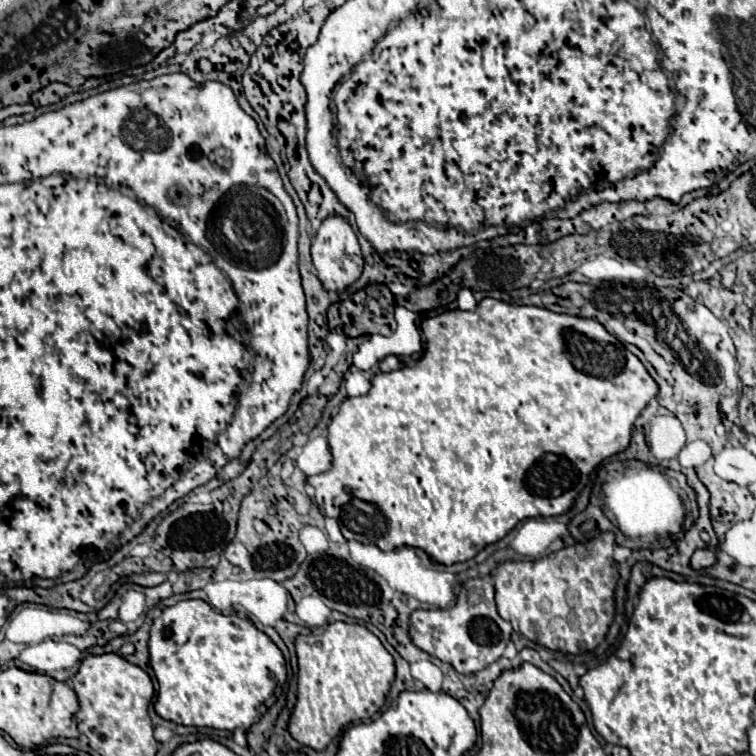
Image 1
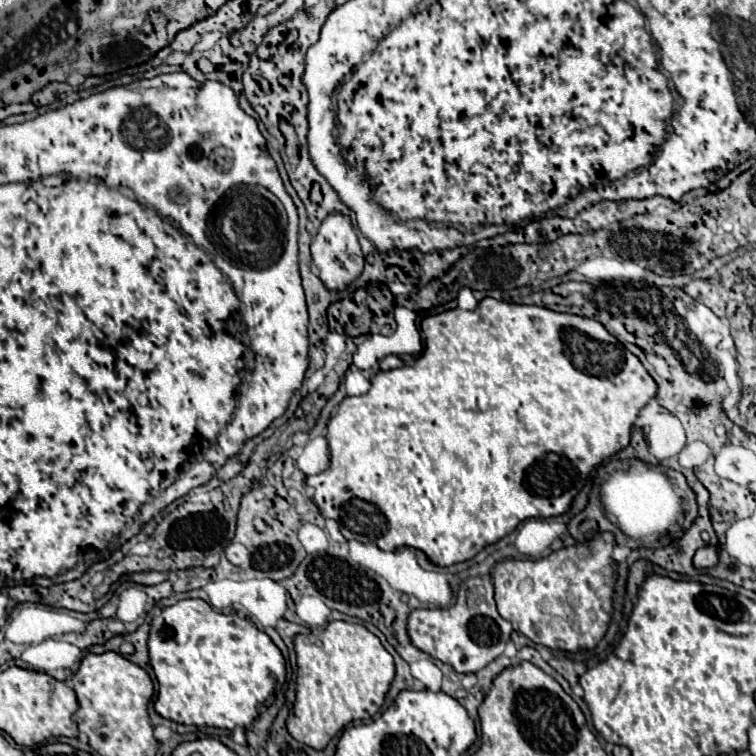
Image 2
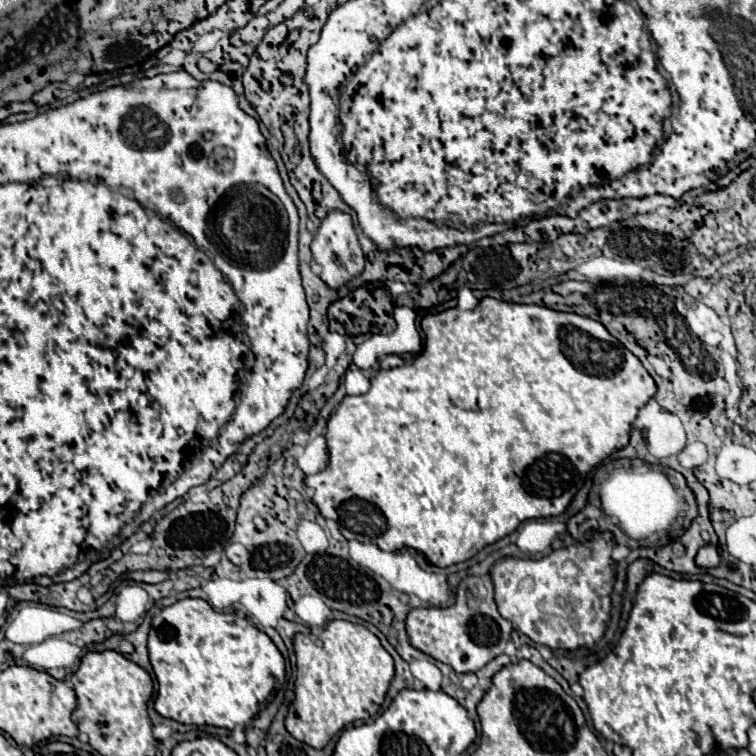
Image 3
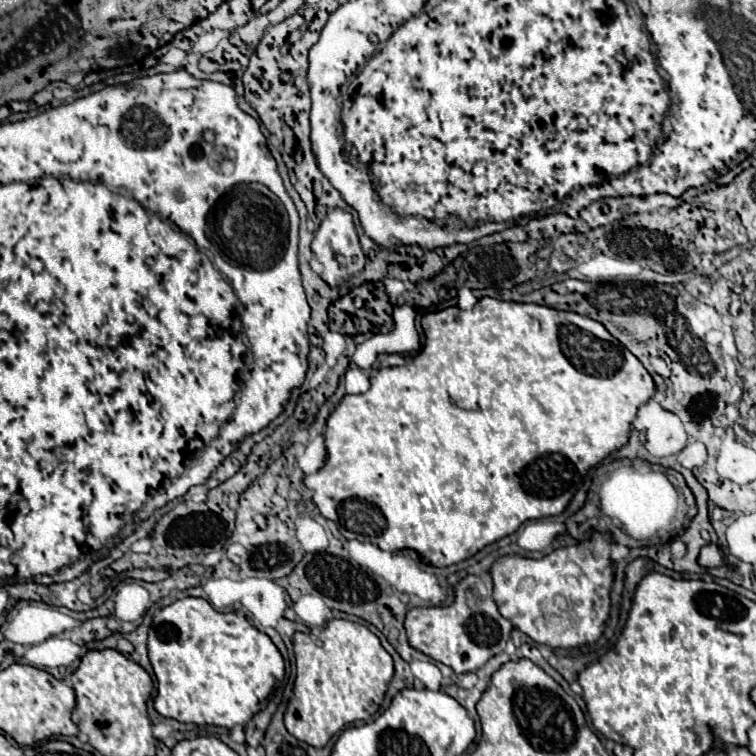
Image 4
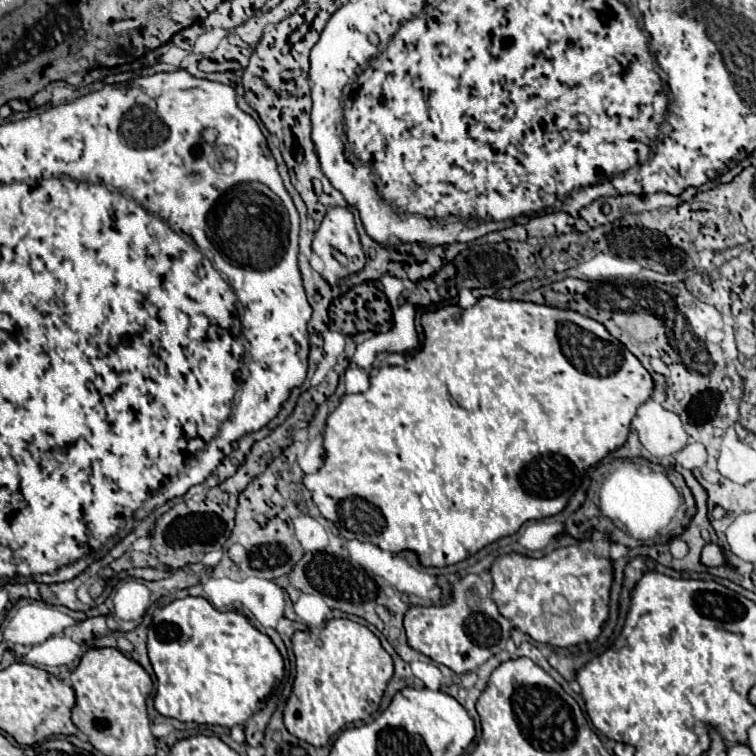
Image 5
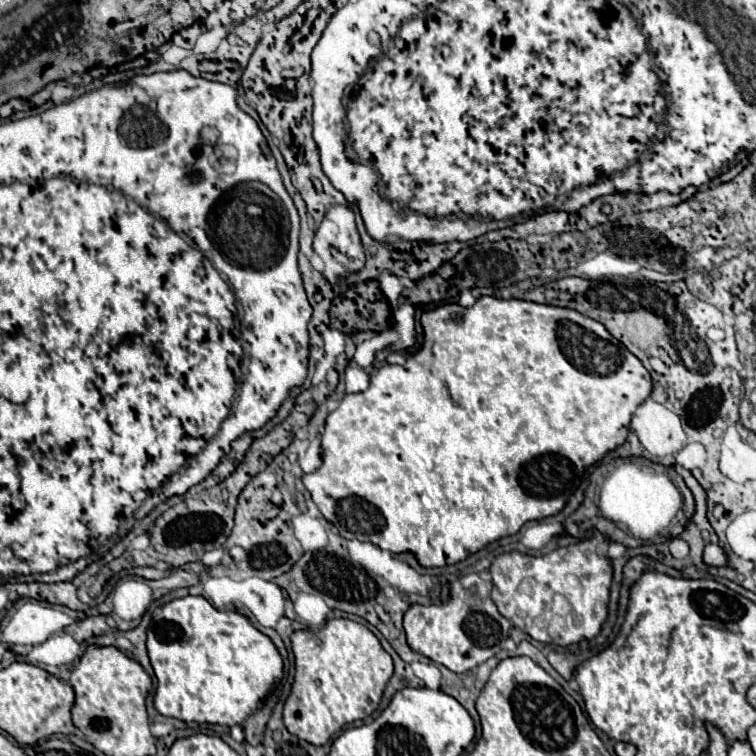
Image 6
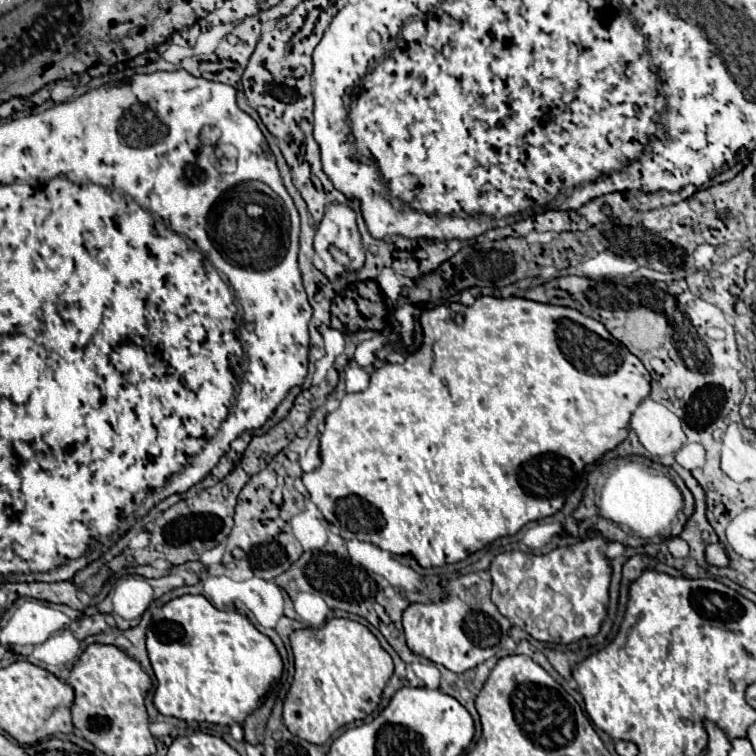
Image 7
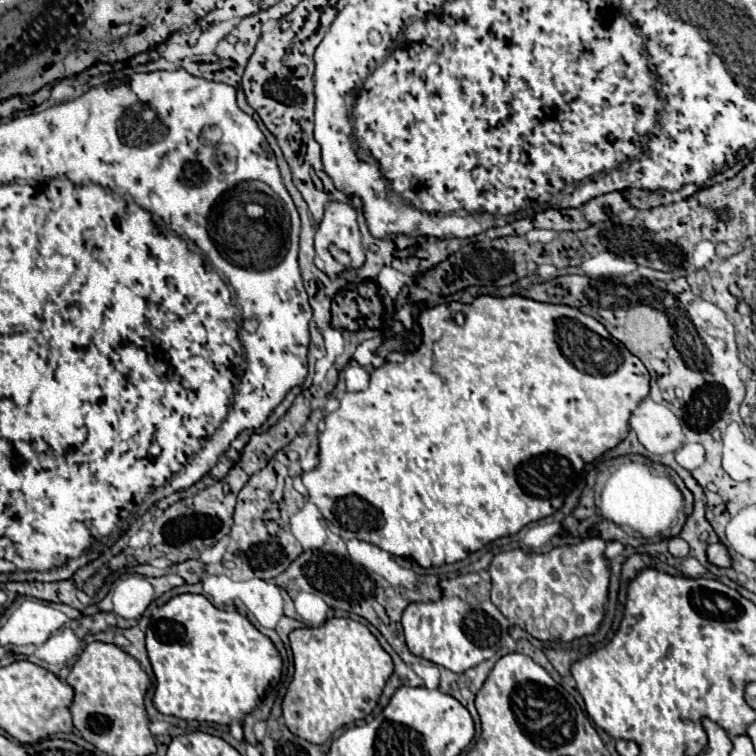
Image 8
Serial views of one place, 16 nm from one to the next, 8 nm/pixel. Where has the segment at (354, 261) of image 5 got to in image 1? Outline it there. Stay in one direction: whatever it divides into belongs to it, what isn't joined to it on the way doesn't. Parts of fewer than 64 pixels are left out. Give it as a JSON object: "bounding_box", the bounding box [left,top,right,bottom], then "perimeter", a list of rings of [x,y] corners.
{"bounding_box":[312,214,364,292],"perimeter":[[[332,214],[320,224],[320,228],[312,240],[312,262],[318,268],[318,278],[328,292],[342,292],[362,274],[364,258],[362,258],[358,238],[356,238],[348,218]]]}

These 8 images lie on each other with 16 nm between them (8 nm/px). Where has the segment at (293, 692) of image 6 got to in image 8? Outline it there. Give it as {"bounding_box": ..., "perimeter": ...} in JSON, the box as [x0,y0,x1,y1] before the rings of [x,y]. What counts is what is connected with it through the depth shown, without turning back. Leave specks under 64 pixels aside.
{"bounding_box":[282,618,392,744],"perimeter":[[[330,618],[318,628],[290,632],[294,678],[284,694],[282,712],[292,734],[322,744],[338,728],[366,718],[378,704],[382,688],[392,674],[392,658],[372,632],[352,618]]]}

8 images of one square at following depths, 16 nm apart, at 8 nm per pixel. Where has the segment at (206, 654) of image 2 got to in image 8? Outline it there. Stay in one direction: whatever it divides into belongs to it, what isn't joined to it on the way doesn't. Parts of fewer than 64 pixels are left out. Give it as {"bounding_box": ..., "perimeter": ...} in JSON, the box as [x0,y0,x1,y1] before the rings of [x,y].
{"bounding_box":[146,594,282,724],"perimeter":[[[178,594],[160,608],[154,608],[152,618],[152,624],[146,630],[146,648],[156,674],[154,706],[162,714],[216,724],[244,720],[244,716],[258,706],[266,688],[280,679],[282,660],[270,638],[256,630],[246,616],[220,610],[202,594]]]}

